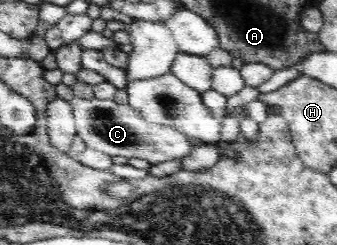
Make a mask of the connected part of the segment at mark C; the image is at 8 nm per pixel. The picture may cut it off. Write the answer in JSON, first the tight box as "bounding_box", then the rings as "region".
{"bounding_box":[70,97,194,164],"region":[[[74,97],[70,100],[77,135],[85,142],[87,148],[103,152],[108,156],[124,158],[143,158],[152,164],[184,158],[194,147],[186,135],[170,126],[161,126],[142,119],[138,109],[129,104],[118,104],[114,99],[83,99]]]}

